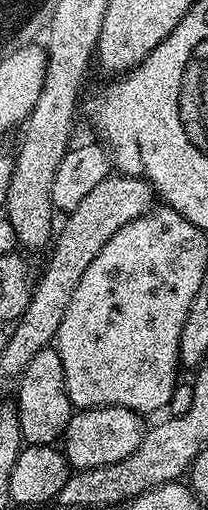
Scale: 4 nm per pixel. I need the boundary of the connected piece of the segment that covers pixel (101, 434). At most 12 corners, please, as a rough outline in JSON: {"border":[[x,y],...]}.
{"border":[[77,410],[63,435],[74,471],[115,464],[139,448],[142,415]]}

